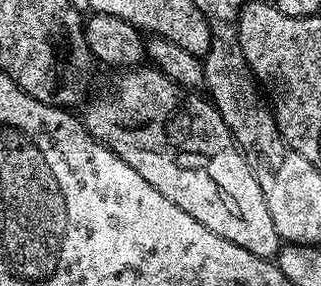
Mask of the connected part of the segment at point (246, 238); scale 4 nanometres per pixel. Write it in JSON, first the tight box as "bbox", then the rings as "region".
{"bbox":[81,66,280,257],"region":[[[153,66],[122,70],[115,76],[118,77],[114,85],[103,96],[87,99],[81,109],[82,125],[89,130],[92,138],[108,146],[116,158],[128,162],[128,166],[132,166],[132,170],[148,182],[148,186],[160,190],[168,202],[180,206],[184,214],[192,214],[192,218],[196,218],[200,226],[212,230],[212,234],[220,234],[220,238],[228,238],[228,242],[236,242],[236,246],[244,246],[244,250],[252,250],[252,254],[257,256],[277,257],[280,239],[264,193],[213,103],[197,91],[182,88]]]}

